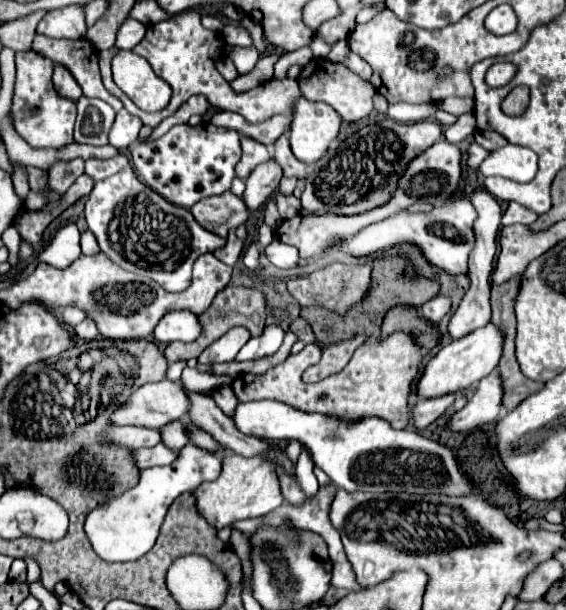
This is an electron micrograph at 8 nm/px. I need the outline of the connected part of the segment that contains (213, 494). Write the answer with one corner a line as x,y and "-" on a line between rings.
272,452
272,456
266,456
266,458
264,456
244,458
244,456
236,456
236,454
226,454
222,458
220,476
212,482
200,484
194,490
200,514
214,528
224,528
238,520
256,518
256,516
272,512
274,508
278,508
284,502
284,496
280,492
278,468
282,468
288,476
294,474
294,464
290,462
290,458
284,452
280,456
276,456
276,452

